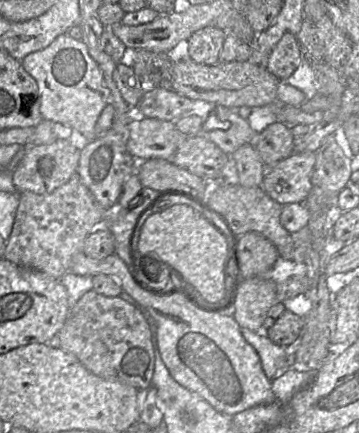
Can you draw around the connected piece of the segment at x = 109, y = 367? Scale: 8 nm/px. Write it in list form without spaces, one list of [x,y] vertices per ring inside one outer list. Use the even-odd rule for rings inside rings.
[[[94,290],[87,292],[70,309],[69,316],[58,335],[61,341],[61,348],[74,354],[92,374],[131,385],[140,392],[152,386],[155,353],[151,327],[141,310],[120,298],[120,296],[107,297]]]

